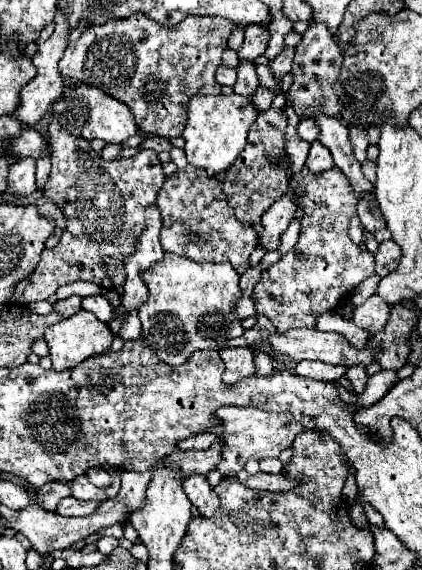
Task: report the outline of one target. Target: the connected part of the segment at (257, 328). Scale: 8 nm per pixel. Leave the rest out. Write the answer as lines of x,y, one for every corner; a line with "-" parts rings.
256,313
256,316
257,323
253,328
244,332
244,338
248,340
248,344
250,344
250,348
252,348
254,352
264,352
268,358
276,360
278,364
284,364
284,354
276,352
276,350
272,348
272,344
268,342
268,336
270,336
270,334
276,334
276,328
274,328
266,316
258,313

